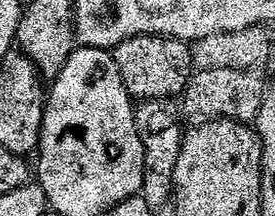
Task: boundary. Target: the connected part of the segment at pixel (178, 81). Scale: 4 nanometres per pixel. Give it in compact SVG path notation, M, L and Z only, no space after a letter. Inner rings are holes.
M142 34L125 40L120 46L115 47L113 53L117 68L121 72L121 80L136 103L165 100L166 98L178 99L186 91L193 75L192 47L180 38L160 38L158 34Z

